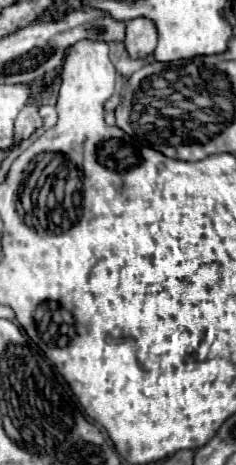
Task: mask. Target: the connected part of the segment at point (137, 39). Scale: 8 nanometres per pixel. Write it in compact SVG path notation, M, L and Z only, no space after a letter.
M134 18L126 24L126 50L132 58L150 56L156 48L158 32L150 18Z

